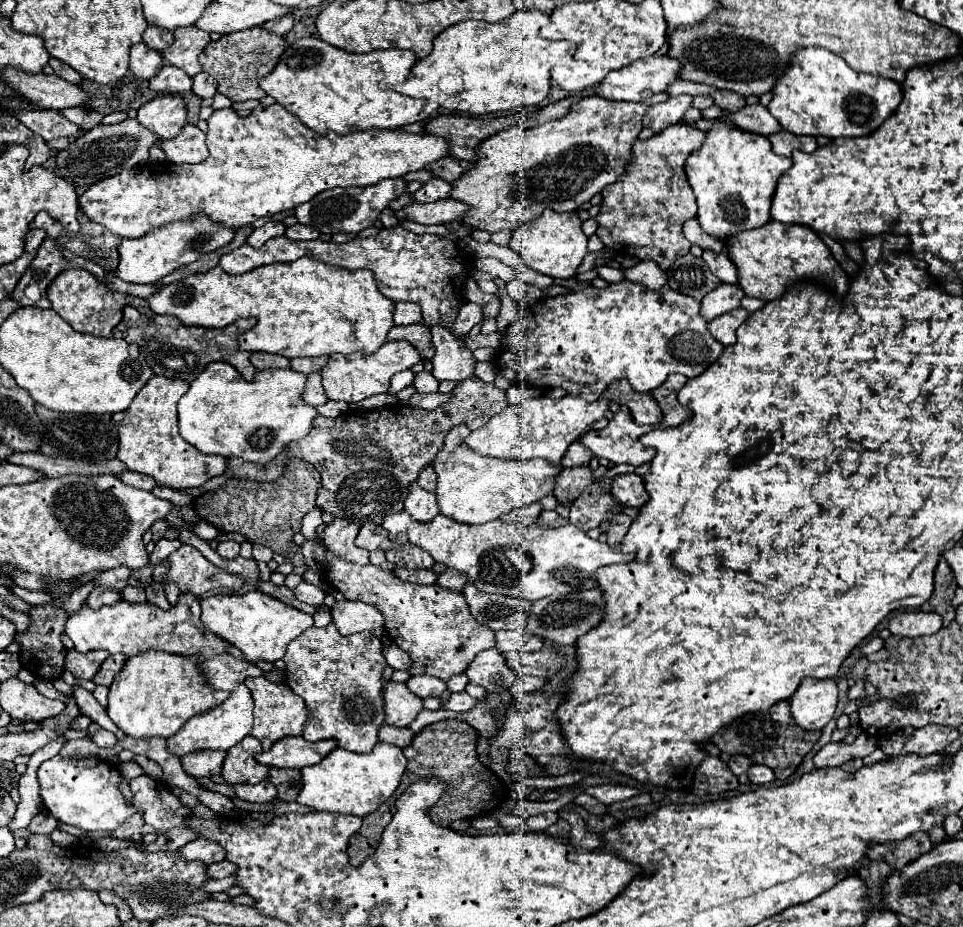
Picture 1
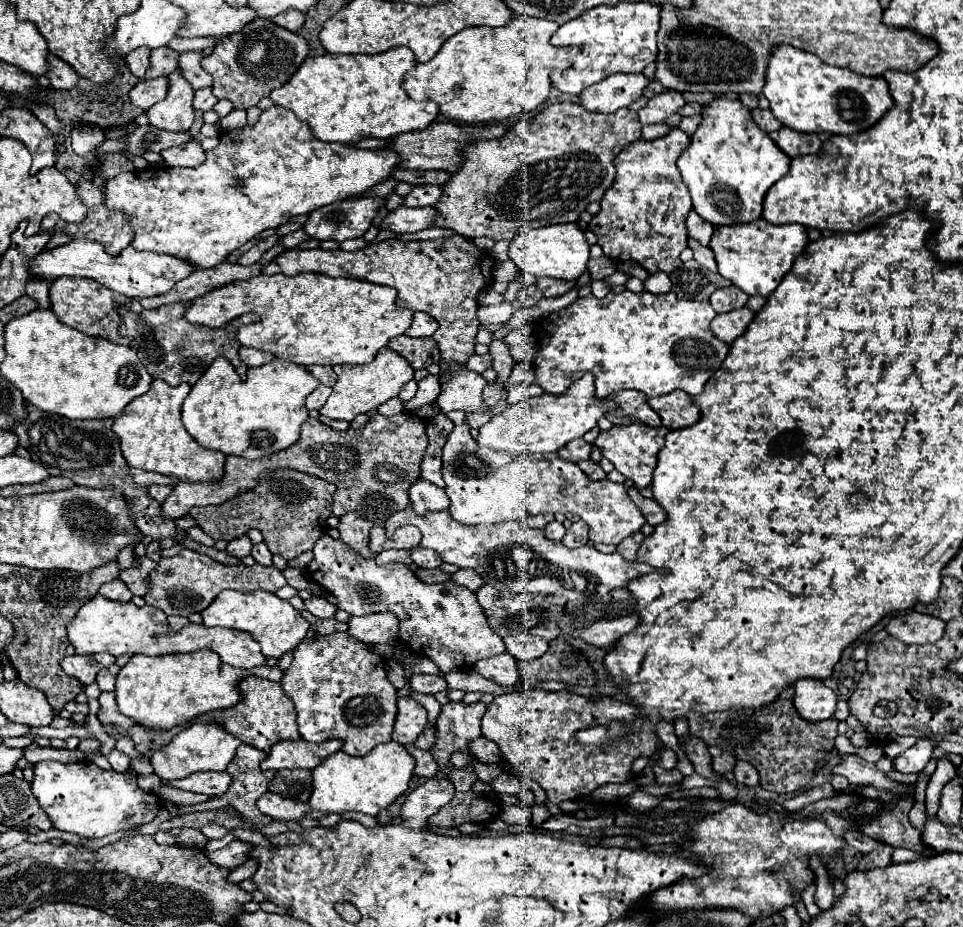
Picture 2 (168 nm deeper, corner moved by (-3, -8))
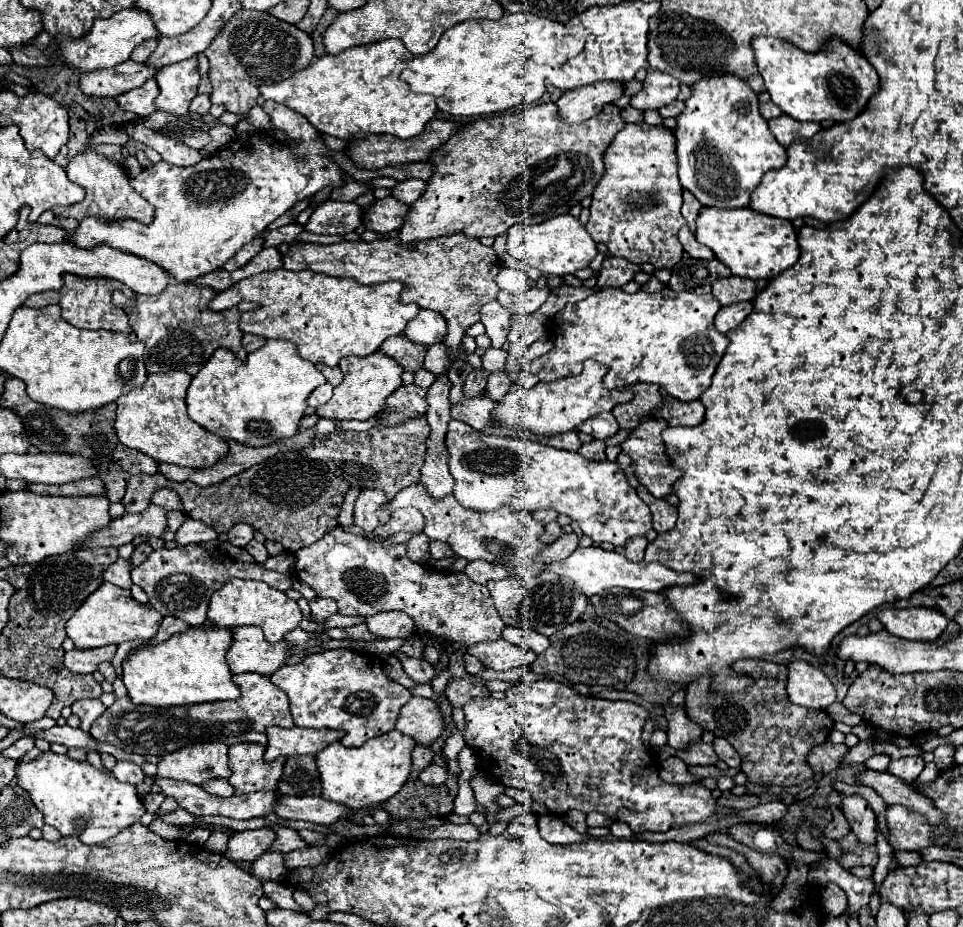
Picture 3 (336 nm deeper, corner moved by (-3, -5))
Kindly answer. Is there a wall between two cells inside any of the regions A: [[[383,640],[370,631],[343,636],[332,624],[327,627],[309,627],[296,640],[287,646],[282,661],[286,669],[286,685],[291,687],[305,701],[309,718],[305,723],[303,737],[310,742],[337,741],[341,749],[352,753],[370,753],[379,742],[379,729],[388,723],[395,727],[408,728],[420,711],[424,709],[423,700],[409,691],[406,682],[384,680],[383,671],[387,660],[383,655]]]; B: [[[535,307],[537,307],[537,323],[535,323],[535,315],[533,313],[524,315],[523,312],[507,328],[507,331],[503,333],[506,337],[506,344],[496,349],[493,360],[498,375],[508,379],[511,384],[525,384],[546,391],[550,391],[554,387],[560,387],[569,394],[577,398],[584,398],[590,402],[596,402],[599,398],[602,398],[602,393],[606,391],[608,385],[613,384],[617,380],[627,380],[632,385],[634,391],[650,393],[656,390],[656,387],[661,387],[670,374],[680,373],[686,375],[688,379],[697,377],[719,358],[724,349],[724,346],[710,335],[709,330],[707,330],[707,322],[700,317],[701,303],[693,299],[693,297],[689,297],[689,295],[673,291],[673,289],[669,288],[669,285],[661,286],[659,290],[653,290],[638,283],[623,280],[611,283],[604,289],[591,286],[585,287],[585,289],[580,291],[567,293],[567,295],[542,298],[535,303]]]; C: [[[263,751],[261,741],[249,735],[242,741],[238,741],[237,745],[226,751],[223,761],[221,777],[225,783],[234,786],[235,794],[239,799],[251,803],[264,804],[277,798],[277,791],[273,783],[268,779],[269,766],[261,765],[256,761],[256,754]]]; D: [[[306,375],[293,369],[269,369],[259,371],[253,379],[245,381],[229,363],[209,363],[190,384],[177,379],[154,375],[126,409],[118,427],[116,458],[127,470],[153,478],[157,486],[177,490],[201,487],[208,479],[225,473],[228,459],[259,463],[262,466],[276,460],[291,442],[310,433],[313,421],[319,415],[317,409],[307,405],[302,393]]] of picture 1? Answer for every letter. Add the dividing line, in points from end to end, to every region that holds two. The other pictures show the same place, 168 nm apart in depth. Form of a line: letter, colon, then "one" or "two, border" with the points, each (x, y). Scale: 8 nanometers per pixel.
A: two, border (386, 681), (381, 689), (384, 722)
B: one
C: two, border (267, 778), (262, 778), (255, 783), (238, 782), (234, 786)
D: two, border (190, 384), (176, 404), (178, 433), (205, 454), (216, 454), (227, 459)

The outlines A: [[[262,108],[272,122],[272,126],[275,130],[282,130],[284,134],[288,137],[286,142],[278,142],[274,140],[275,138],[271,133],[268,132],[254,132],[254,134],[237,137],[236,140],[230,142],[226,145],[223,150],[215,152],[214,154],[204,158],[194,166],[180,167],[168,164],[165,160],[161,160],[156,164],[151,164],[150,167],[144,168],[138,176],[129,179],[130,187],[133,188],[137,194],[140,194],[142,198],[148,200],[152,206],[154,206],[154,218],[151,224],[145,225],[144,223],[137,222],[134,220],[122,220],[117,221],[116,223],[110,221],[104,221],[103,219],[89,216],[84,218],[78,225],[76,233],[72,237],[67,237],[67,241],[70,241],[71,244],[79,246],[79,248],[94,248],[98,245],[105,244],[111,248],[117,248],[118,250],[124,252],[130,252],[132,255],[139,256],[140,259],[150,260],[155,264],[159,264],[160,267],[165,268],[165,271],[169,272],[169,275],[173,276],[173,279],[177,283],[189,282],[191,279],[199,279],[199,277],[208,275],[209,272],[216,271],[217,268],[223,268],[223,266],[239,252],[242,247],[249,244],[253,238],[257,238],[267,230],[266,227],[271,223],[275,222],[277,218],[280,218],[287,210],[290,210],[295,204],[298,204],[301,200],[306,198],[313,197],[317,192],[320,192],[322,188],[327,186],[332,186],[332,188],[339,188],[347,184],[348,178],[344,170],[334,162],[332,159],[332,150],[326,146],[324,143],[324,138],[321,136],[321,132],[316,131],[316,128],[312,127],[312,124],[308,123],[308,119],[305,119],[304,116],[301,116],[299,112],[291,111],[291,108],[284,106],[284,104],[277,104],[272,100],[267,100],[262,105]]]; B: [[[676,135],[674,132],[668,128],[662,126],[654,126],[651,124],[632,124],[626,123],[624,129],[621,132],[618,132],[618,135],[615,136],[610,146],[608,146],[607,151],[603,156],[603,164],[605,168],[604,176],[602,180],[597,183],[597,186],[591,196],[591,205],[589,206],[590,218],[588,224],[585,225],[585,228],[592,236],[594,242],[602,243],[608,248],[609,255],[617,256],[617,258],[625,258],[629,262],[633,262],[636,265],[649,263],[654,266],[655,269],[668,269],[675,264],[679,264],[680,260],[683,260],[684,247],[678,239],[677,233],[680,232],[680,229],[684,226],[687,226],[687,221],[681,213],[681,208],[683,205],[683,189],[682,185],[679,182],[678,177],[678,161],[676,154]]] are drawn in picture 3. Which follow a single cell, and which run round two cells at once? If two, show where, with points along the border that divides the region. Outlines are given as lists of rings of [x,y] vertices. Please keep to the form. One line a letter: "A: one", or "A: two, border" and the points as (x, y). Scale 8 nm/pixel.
A: one
B: one

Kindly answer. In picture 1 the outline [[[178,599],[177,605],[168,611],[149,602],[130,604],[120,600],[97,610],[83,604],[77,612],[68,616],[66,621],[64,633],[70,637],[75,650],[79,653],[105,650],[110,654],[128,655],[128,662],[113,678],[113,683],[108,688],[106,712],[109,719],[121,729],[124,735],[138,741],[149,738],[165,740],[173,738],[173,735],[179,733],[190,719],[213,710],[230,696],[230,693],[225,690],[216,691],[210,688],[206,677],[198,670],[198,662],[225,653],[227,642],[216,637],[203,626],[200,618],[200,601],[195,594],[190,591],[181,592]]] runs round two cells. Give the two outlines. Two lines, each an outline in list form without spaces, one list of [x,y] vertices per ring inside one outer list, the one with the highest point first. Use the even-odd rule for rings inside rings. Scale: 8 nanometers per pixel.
[[[186,591],[181,592],[178,599],[177,605],[168,611],[149,602],[130,604],[120,600],[97,610],[83,604],[77,612],[68,616],[64,633],[70,637],[75,650],[79,653],[105,650],[110,654],[124,653],[128,657],[133,657],[153,650],[182,655],[185,658],[197,658],[198,662],[225,653],[227,642],[203,626],[197,596]]]
[[[152,650],[128,657],[128,662],[108,688],[106,712],[127,737],[138,741],[149,738],[167,740],[179,733],[190,719],[213,710],[229,696],[225,690],[216,691],[208,686],[206,677],[198,670],[197,658]]]

